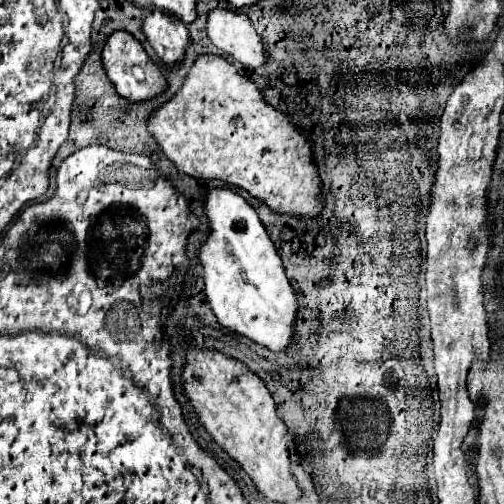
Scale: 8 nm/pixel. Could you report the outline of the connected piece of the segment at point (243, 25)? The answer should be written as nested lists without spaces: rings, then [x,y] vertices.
[[[214,8],[208,14],[206,32],[208,40],[218,50],[248,68],[256,68],[266,60],[262,40],[250,24],[248,16],[242,12],[234,14],[224,8]]]

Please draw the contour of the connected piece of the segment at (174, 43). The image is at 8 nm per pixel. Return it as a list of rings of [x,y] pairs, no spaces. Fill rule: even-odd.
[[[154,10],[142,22],[142,32],[154,52],[170,66],[184,56],[188,44],[188,28],[176,16]]]

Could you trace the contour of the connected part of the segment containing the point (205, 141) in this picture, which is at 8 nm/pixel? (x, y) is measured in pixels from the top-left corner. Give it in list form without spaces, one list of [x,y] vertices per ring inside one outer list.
[[[196,56],[192,72],[188,72],[182,88],[168,102],[154,110],[154,114],[146,122],[146,128],[154,136],[166,158],[174,162],[174,166],[182,174],[202,180],[222,180],[226,184],[238,186],[278,212],[288,212],[296,216],[318,216],[322,210],[322,202],[318,196],[320,178],[310,160],[310,144],[288,118],[284,118],[278,110],[270,108],[262,100],[256,84],[252,84],[222,56]]]

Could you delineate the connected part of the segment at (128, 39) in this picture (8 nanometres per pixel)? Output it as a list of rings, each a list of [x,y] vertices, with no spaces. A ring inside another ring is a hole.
[[[116,30],[108,36],[104,50],[102,50],[102,64],[104,64],[106,76],[114,82],[114,86],[118,86],[118,94],[122,94],[124,98],[130,98],[134,102],[154,98],[156,94],[160,94],[166,88],[166,78],[158,70],[158,66],[154,62],[150,62],[150,56],[142,48],[142,44],[124,30]]]

